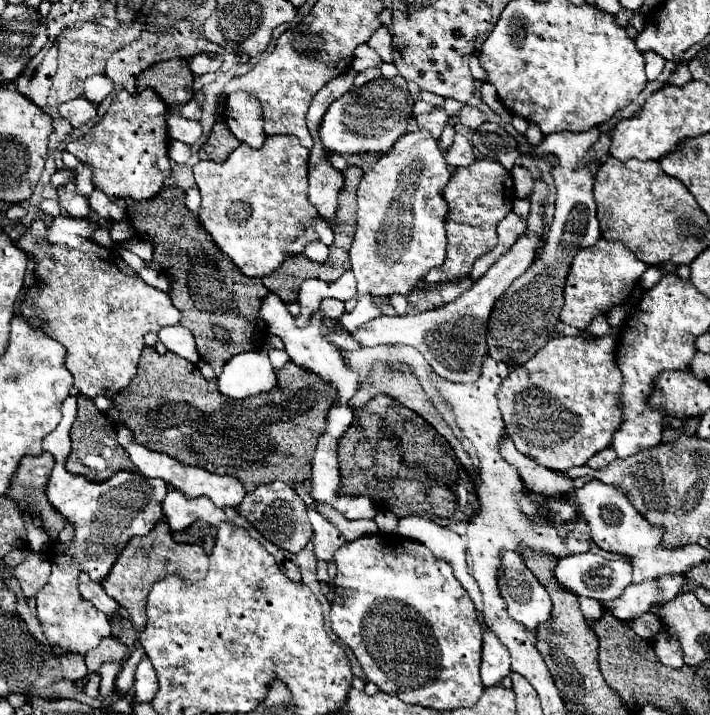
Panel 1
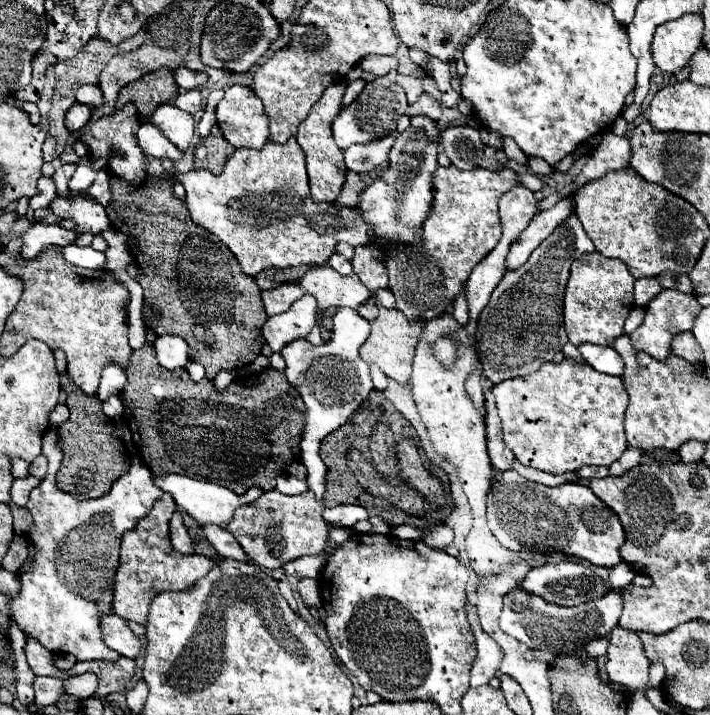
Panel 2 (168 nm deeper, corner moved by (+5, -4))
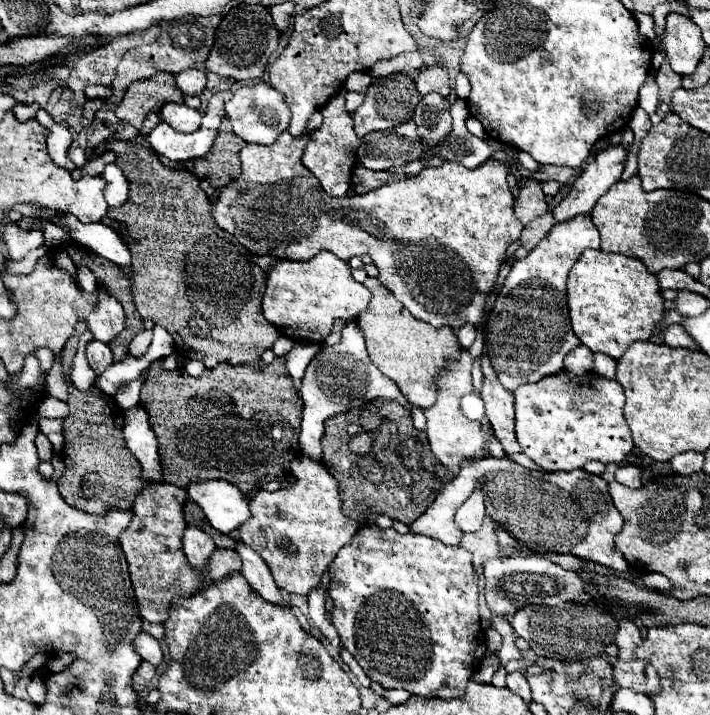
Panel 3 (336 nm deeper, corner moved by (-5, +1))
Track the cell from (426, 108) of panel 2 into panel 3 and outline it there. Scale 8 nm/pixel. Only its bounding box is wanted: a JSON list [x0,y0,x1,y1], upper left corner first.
[415,64,451,98]

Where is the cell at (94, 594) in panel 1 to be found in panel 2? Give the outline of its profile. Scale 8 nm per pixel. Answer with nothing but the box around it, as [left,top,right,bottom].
[101,615,141,659]

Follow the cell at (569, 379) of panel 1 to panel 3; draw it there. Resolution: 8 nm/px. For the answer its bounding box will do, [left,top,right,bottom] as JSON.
[513,372,633,472]

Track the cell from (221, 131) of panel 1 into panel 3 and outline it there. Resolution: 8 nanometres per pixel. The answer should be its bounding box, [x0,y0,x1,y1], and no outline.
[193,118,245,186]

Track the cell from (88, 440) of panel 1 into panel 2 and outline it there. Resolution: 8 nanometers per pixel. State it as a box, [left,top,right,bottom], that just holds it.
[57,373,131,501]

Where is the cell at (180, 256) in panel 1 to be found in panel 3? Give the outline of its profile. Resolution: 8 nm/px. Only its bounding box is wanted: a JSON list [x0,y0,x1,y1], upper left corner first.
[103,140,281,368]

